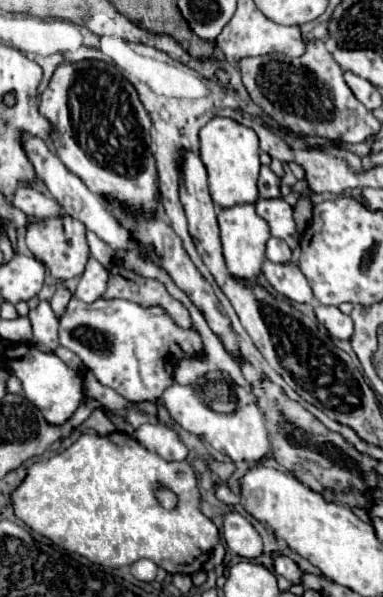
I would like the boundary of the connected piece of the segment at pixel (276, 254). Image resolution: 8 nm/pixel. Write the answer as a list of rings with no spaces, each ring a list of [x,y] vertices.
[[[269,237],[267,241],[267,251],[265,251],[267,259],[273,263],[287,263],[291,259],[291,249],[283,239],[277,237]]]

